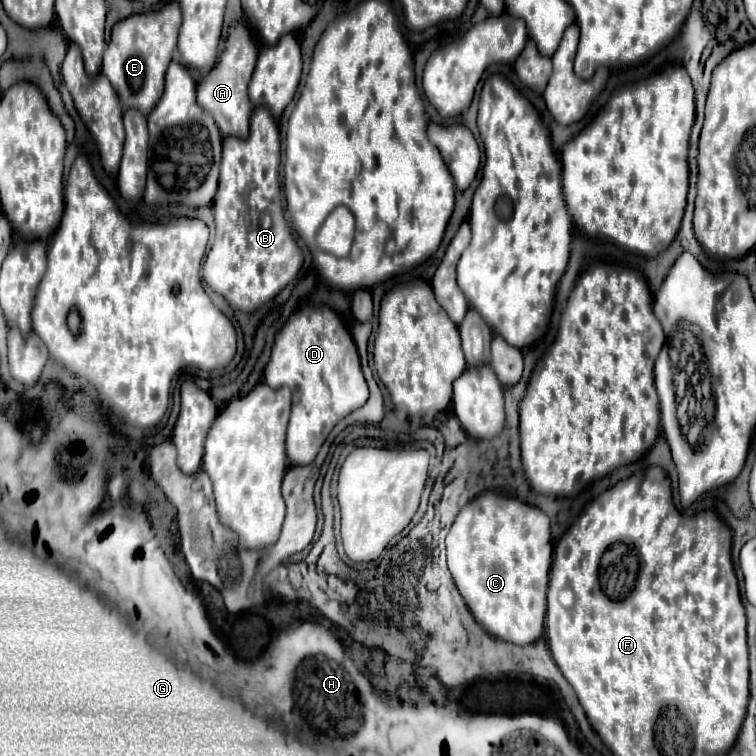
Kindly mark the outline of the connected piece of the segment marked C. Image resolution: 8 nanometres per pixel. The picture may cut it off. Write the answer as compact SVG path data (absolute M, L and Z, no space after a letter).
M495 492L473 498L447 534L447 566L469 610L491 636L513 644L531 644L543 634L551 552L547 514Z

